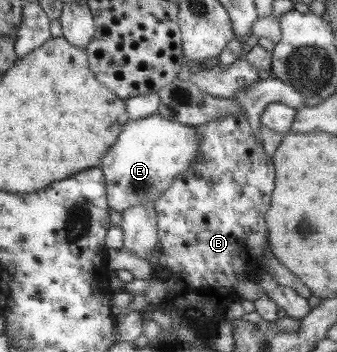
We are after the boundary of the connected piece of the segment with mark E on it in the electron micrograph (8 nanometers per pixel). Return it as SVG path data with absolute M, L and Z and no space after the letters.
M158 113L147 119L127 121L119 140L110 147L99 165L108 183L109 207L124 212L139 204L155 203L174 179L193 165L198 147L196 126L163 119Z

